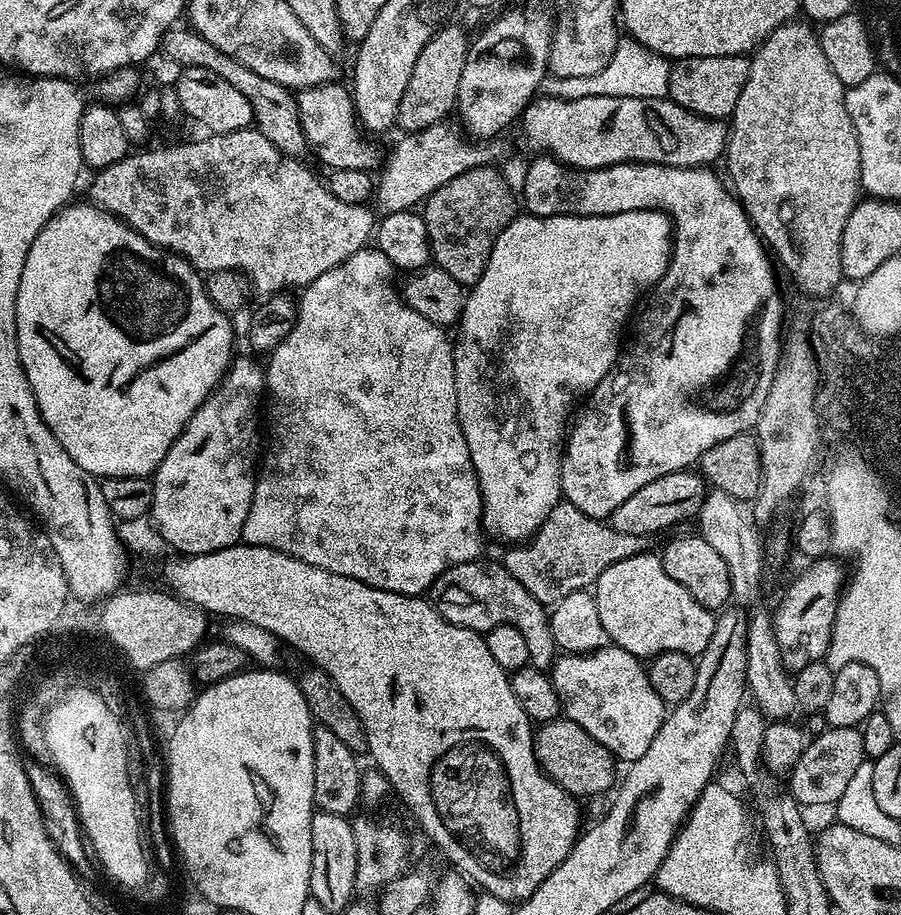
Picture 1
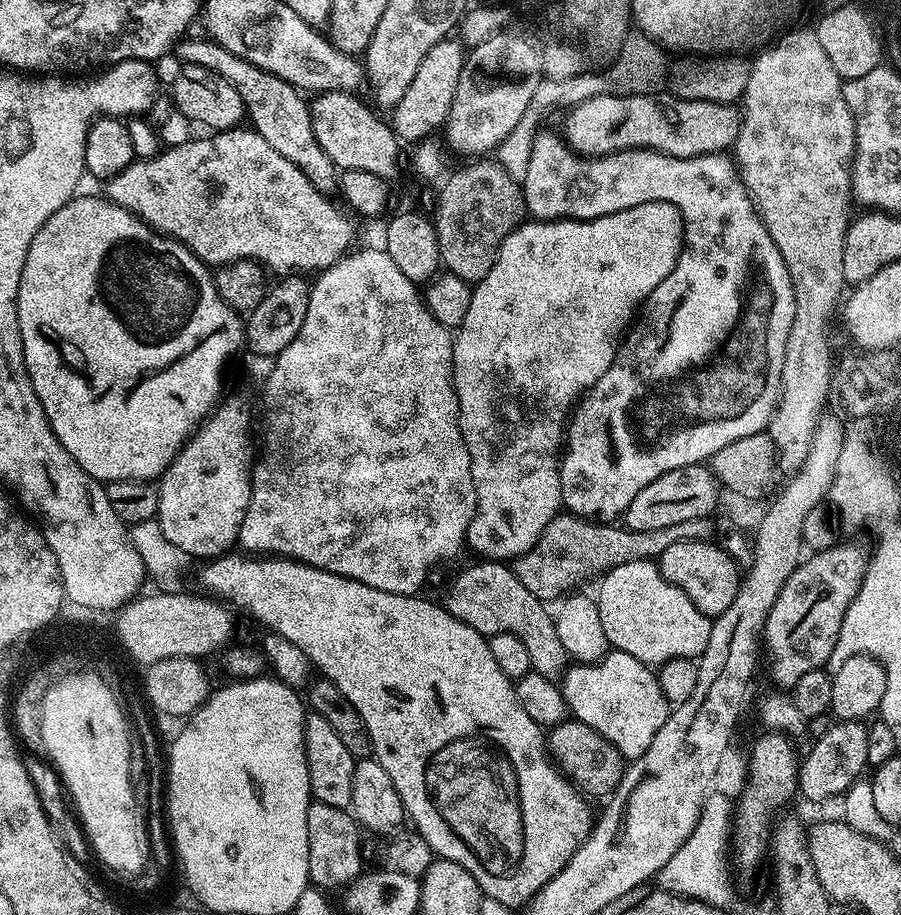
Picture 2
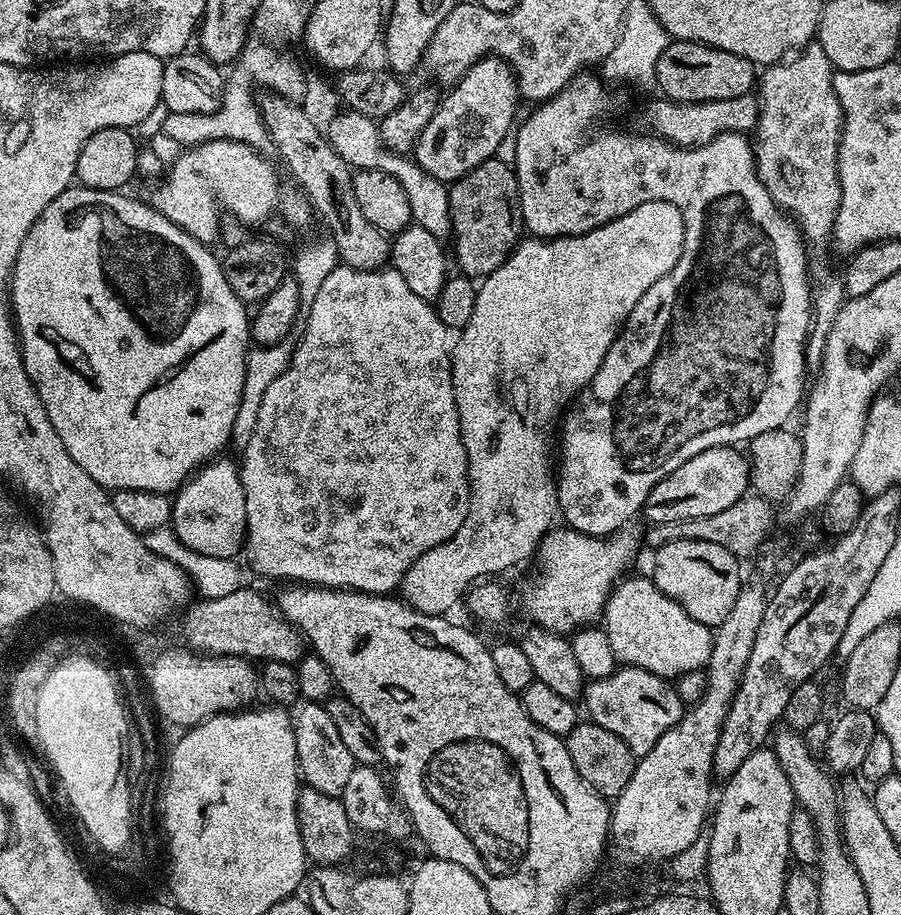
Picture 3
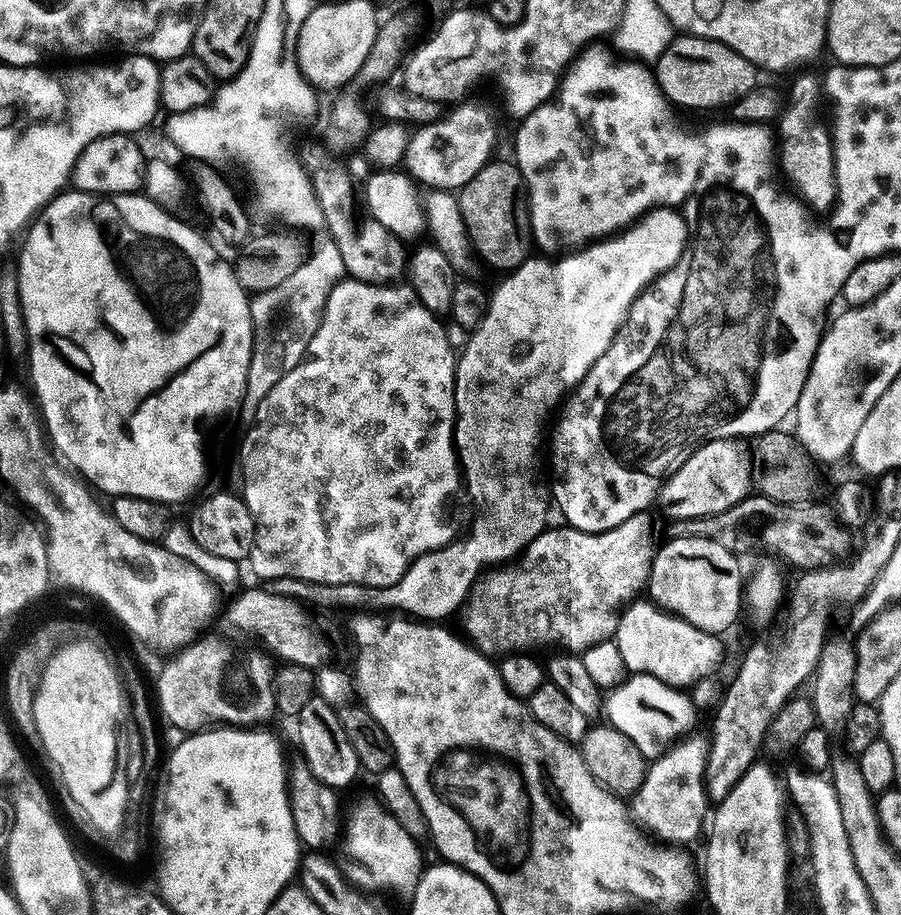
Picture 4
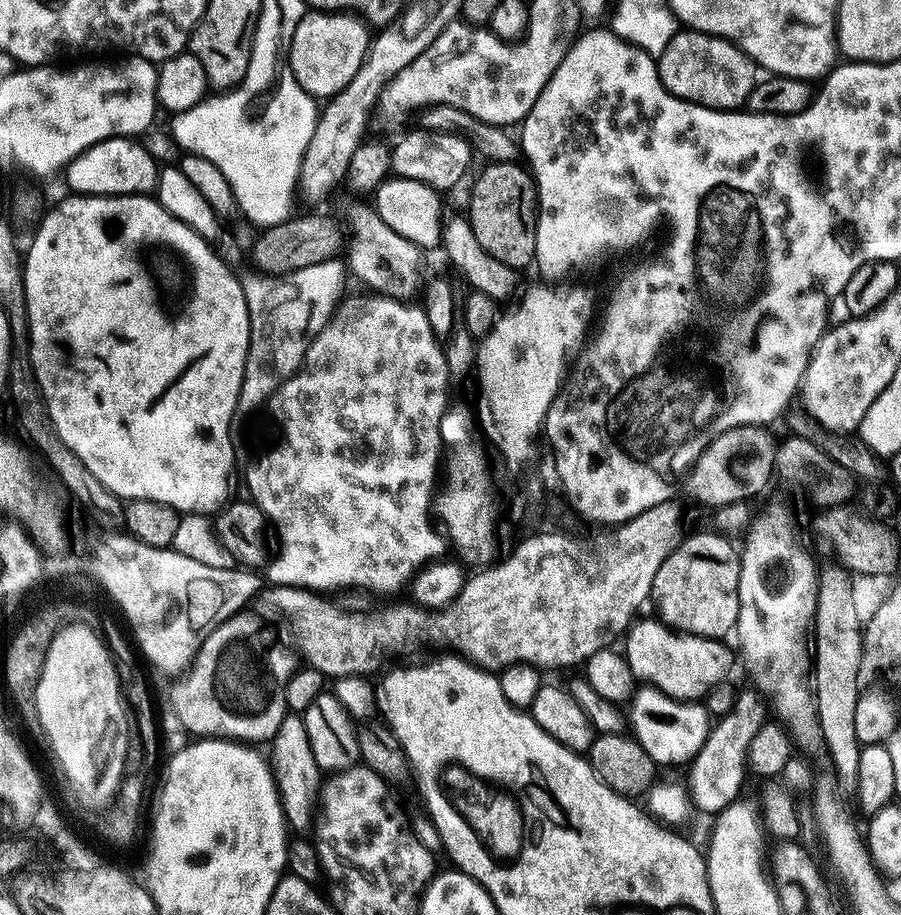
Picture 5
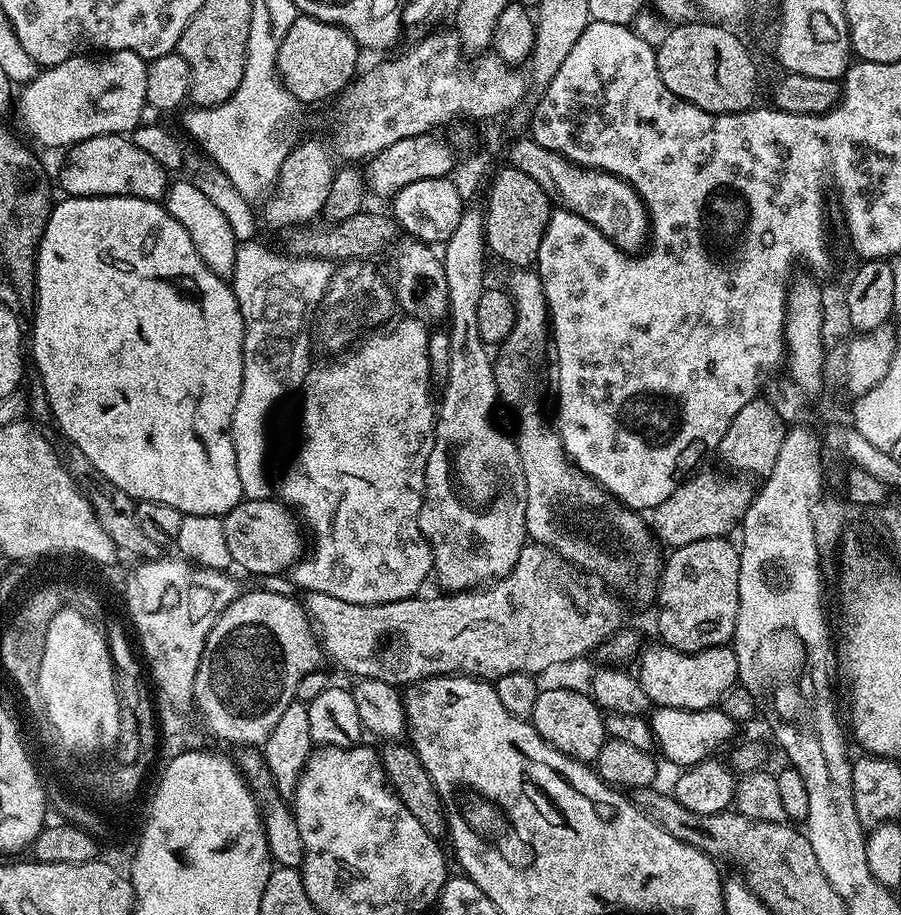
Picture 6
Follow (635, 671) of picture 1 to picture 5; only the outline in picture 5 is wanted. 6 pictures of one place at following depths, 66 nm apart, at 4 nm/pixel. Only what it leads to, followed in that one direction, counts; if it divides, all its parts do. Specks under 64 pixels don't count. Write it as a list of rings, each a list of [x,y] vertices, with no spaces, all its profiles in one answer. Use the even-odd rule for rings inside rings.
[[[644,686],[630,701],[630,728],[633,728],[631,731],[642,750],[650,754],[655,764],[684,766],[696,757],[706,742],[710,731],[710,713],[703,703],[675,700],[654,687]]]

